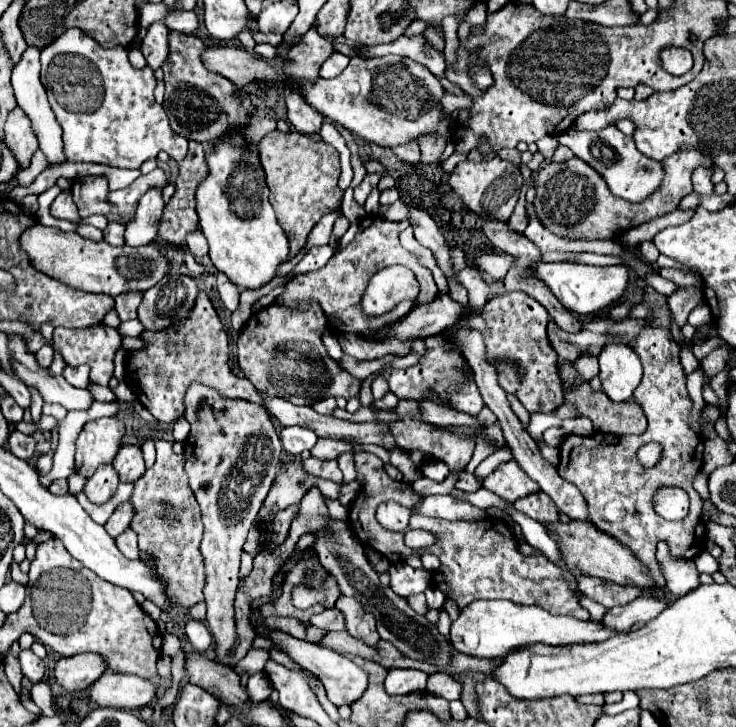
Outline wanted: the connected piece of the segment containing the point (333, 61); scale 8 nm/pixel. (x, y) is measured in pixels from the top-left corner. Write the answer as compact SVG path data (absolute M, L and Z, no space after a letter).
M332 52L328 56L328 60L320 68L320 78L336 78L336 76L340 76L344 72L344 68L348 66L348 62L350 62L350 58L346 54Z

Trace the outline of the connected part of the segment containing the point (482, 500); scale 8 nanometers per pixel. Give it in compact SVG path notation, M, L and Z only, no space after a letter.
M454 488L450 495L456 499L466 500L466 502L470 502L470 504L482 508L482 510L486 510L486 508L490 508L490 506L496 506L496 508L500 508L500 510L508 510L508 512L512 510L512 504L502 502L502 498L498 498L496 494L488 492L486 488L480 488L478 492L464 492Z

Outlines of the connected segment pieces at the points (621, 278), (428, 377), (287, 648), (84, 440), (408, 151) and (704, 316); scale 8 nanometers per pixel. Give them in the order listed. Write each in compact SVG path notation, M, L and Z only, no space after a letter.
M534 262L528 270L532 276L542 280L550 292L570 310L576 314L590 314L596 312L612 302L616 302L628 284L628 268L626 266L582 266L582 264L544 264Z
M432 336L426 338L426 344L430 344L428 352L420 358L418 364L404 368L404 370L384 370L380 376L388 382L390 390L394 394L398 394L398 398L414 398L414 400L424 400L424 392L426 390L434 390L442 400L448 402L450 408L458 410L458 412L466 412L466 414L478 414L482 410L482 398L478 394L478 388L474 386L474 380L464 378L460 372L460 366L464 368L466 362L462 362L462 358L458 358L458 354L450 354L450 350L442 350L442 336Z
M270 630L270 632L266 634L266 638L268 638L276 648L280 648L284 654L288 654L294 662L298 662L302 668L314 672L314 674L322 680L322 684L324 684L324 688L326 688L326 694L328 694L328 700L330 700L332 704L336 704L336 706L348 704L348 706L350 706L352 702L356 702L356 700L366 692L368 676L366 676L366 672L364 672L362 668L358 668L350 658L340 656L340 654L336 654L336 652L332 652L332 650L320 648L320 646L316 646L316 644L310 644L310 642L306 642L306 640L298 640L298 638L290 636L290 634L282 632L282 630Z
M98 418L84 424L76 438L76 472L90 478L100 466L112 462L122 444L124 422L118 418Z
M410 142L410 146L398 146L398 148L394 148L394 154L400 160L408 160L410 164L416 164L420 160L420 148L414 142Z
M700 304L696 306L692 312L690 312L690 318L688 318L688 324L692 324L694 328L698 328L700 324L704 322L710 322L710 308L706 304Z

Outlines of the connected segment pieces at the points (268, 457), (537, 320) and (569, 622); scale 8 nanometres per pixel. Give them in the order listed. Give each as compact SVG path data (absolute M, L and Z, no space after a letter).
M192 382L186 390L184 418L192 426L184 442L184 470L200 504L204 524L200 552L206 568L206 624L218 644L216 662L222 662L236 644L234 596L240 580L238 568L242 546L250 528L256 524L256 516L278 474L282 442L270 414L260 404L222 396L216 388L200 382Z
M508 292L486 302L482 314L472 314L468 326L484 334L490 360L498 366L498 380L506 392L518 396L528 412L550 414L562 404L562 382L558 378L558 354L546 334L546 308L526 292Z
M476 600L460 610L450 628L450 640L458 652L482 658L496 658L498 654L506 654L506 650L514 650L528 642L566 646L578 642L602 642L614 634L614 630L606 630L592 620L582 622L570 616L552 616L538 606L520 606L510 600Z

